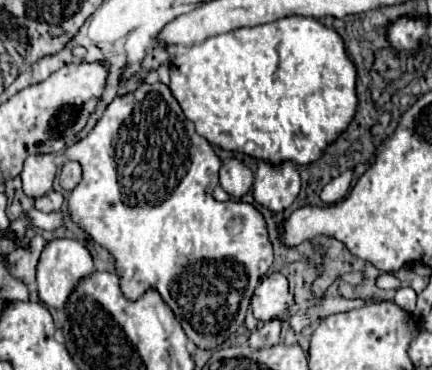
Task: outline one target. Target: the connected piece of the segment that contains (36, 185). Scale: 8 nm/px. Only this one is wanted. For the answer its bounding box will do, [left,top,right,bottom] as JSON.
[21,154,57,198]

